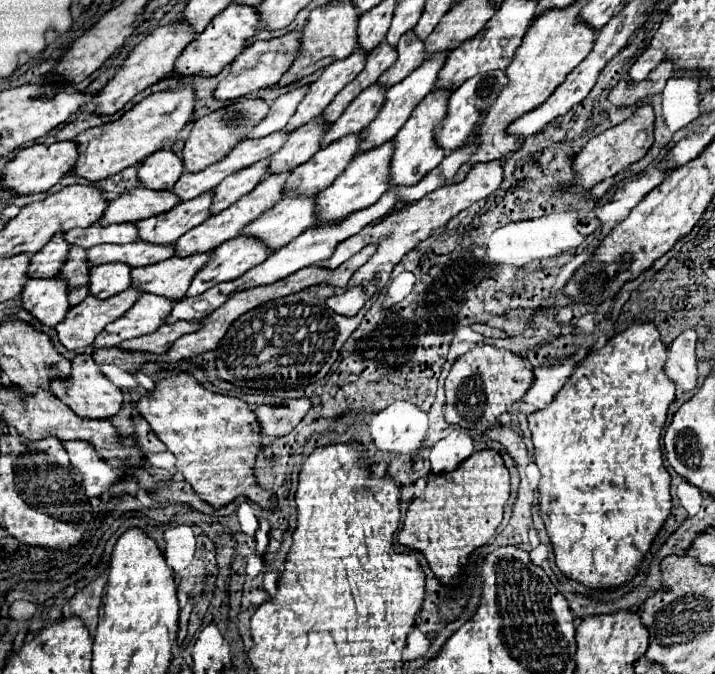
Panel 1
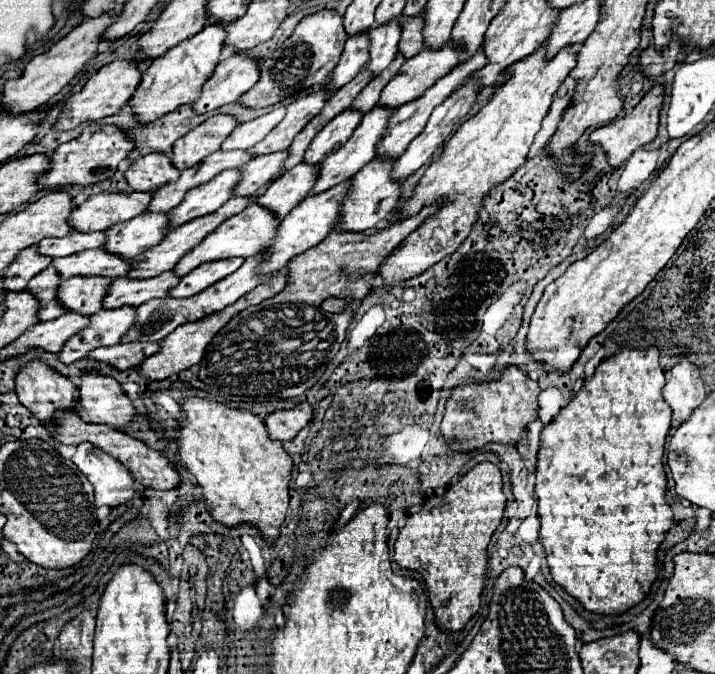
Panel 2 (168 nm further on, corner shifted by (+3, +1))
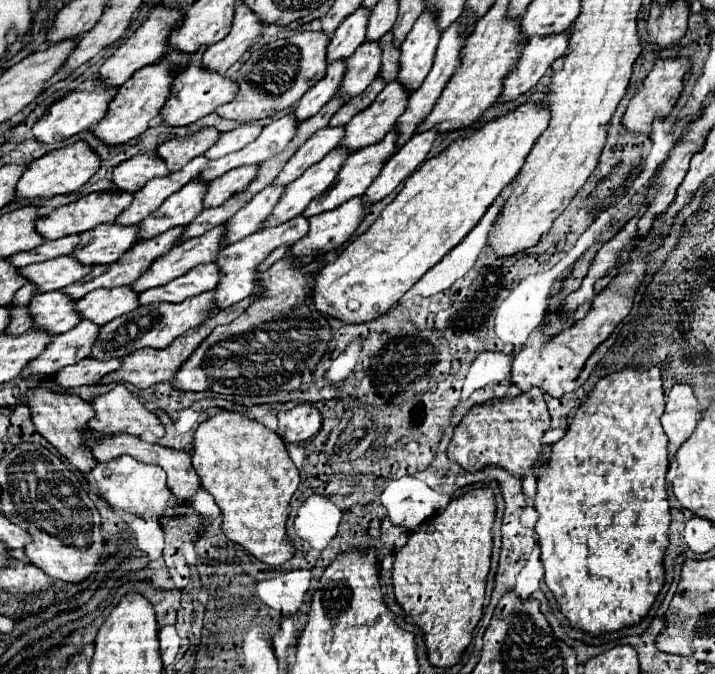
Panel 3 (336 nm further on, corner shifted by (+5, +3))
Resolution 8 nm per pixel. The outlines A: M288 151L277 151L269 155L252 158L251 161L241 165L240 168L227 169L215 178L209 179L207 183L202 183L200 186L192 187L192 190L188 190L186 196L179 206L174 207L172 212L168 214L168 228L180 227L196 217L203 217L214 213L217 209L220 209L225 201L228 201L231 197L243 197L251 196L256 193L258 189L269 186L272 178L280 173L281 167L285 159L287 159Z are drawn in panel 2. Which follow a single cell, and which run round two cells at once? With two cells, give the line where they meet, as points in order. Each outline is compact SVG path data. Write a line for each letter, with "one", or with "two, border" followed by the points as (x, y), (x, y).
A: two, border (239, 168), (240, 176), (232, 188), (232, 196)

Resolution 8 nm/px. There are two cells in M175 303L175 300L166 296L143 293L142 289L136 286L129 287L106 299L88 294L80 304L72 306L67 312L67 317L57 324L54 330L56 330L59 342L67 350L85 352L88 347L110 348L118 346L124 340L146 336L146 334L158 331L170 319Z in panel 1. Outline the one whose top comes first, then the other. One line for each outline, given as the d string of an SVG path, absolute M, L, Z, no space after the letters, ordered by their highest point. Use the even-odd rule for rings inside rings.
M136 286L129 287L127 290L123 290L123 292L114 294L114 296L110 296L106 299L88 294L80 304L72 306L70 311L67 312L67 317L54 327L59 342L61 342L67 350L85 352L86 348L92 347L97 336L103 332L107 324L114 322L117 318L122 318L123 314L129 311L132 305L139 300L141 295L143 295L142 289Z
M143 293L139 300L114 322L107 324L92 347L118 346L124 340L152 334L170 319L176 301L158 294Z

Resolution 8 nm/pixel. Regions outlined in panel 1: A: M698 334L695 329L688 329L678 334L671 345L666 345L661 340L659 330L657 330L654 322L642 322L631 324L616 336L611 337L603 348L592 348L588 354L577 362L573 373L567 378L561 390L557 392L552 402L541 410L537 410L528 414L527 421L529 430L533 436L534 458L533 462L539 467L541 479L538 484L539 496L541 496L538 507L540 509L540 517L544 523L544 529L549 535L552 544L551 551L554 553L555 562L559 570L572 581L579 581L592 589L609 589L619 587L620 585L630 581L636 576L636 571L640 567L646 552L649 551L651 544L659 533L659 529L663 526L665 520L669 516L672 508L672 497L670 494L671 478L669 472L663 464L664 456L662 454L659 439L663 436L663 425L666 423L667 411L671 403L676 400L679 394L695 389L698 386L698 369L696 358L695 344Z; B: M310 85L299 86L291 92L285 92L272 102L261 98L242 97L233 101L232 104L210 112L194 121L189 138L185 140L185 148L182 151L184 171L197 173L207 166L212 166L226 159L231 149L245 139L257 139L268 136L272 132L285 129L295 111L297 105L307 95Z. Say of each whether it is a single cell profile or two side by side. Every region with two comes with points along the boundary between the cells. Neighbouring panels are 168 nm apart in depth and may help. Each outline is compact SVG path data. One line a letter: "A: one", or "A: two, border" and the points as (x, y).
A: two, border (668, 345), (663, 368), (666, 375), (675, 385), (677, 392)
B: two, border (270, 103), (266, 115), (245, 134), (246, 138)

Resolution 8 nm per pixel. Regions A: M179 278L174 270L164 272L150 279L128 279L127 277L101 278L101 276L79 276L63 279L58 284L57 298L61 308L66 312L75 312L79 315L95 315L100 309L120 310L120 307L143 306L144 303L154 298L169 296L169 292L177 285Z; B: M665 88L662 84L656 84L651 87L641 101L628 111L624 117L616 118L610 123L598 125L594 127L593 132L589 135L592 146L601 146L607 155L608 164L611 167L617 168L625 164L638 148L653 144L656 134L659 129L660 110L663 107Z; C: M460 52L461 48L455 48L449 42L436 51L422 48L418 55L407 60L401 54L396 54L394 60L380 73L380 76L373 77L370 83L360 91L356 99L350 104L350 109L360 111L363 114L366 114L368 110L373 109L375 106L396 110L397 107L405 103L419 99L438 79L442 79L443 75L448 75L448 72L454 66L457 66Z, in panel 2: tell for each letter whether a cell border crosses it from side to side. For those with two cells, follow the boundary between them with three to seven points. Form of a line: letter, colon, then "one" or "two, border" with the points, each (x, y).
A: two, border (112, 279), (100, 303), (103, 308)
B: one
C: two, border (405, 60), (381, 89), (379, 99), (376, 102), (377, 105)

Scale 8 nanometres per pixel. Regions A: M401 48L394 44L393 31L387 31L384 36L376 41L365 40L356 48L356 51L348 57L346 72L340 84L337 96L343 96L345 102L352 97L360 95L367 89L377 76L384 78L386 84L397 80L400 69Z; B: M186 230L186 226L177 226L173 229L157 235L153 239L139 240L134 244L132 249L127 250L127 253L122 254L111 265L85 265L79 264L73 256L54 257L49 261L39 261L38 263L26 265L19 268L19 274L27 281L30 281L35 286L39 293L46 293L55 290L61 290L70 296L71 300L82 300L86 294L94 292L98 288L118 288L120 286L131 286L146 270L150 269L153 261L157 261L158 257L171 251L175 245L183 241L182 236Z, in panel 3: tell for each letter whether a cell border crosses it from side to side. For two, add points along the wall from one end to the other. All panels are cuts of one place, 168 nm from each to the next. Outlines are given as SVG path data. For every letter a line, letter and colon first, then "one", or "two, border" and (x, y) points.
A: two, border (379, 40), (381, 49), (379, 75)
B: two, border (94, 265), (84, 276), (71, 284), (67, 284), (61, 290)

